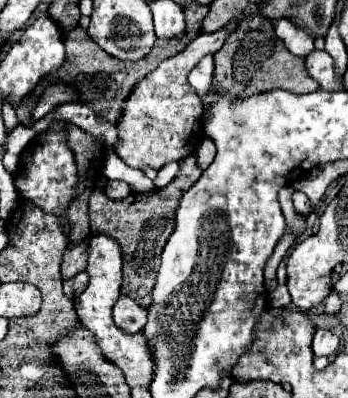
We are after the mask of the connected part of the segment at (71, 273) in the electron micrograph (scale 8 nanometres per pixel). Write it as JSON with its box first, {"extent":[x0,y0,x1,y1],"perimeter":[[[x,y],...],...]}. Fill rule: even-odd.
{"extent":[62,237,90,280],"perimeter":[[[90,237],[80,242],[78,246],[72,246],[70,250],[64,252],[64,260],[62,260],[62,278],[64,280],[74,278],[78,272],[82,272],[86,268],[88,240]]]}

